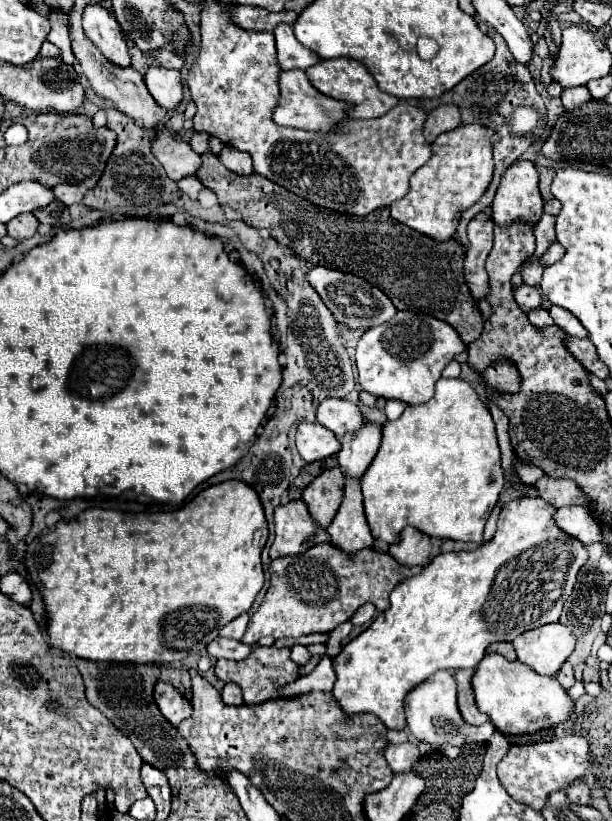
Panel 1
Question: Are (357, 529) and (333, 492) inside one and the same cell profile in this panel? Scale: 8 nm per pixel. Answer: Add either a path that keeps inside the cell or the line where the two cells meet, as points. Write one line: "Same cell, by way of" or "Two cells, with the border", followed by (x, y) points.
Two cells, with the border (327, 530), (327, 527), (333, 521), (341, 506), (345, 477)

